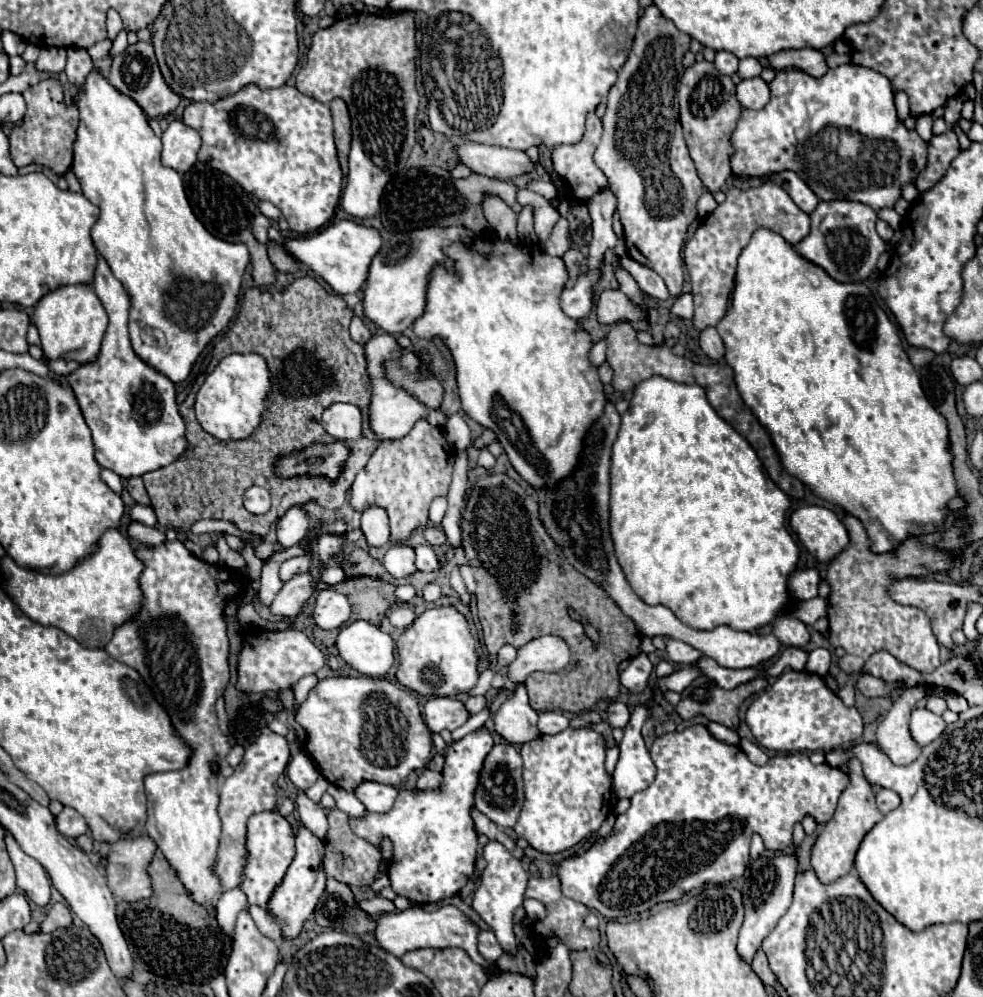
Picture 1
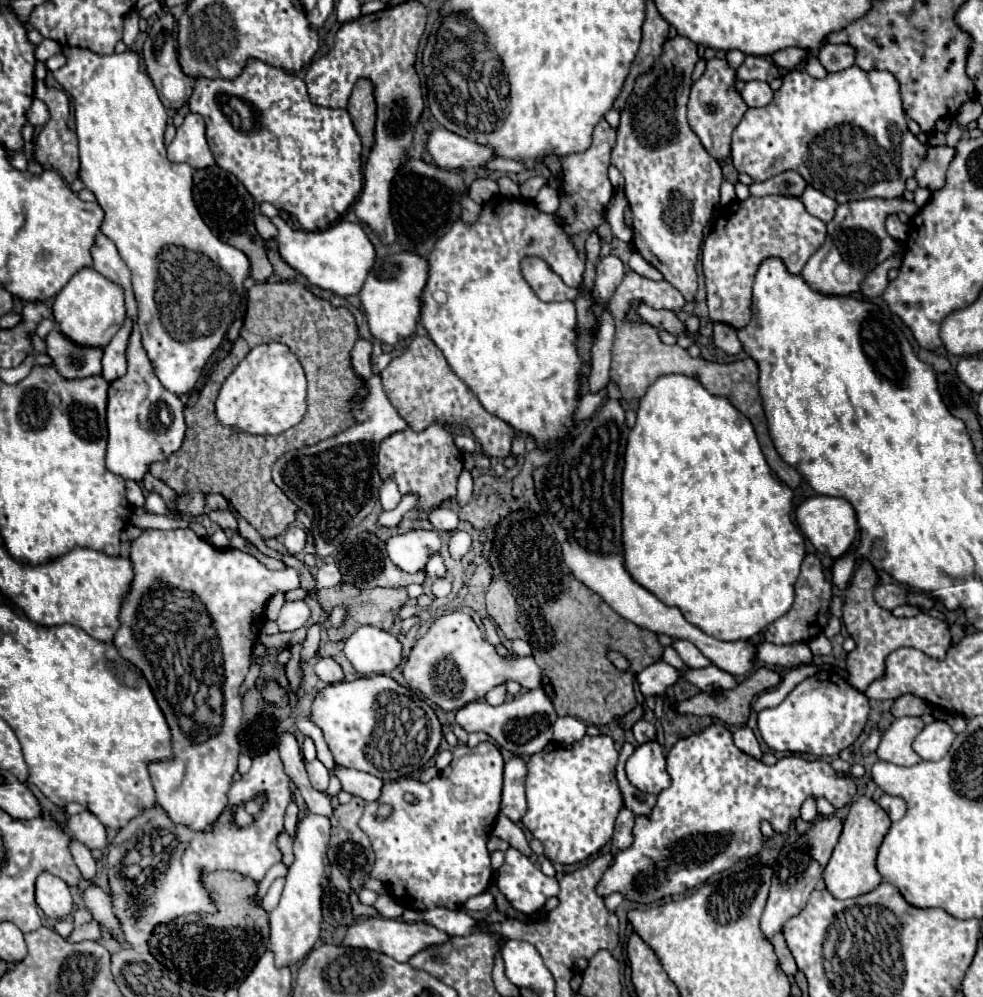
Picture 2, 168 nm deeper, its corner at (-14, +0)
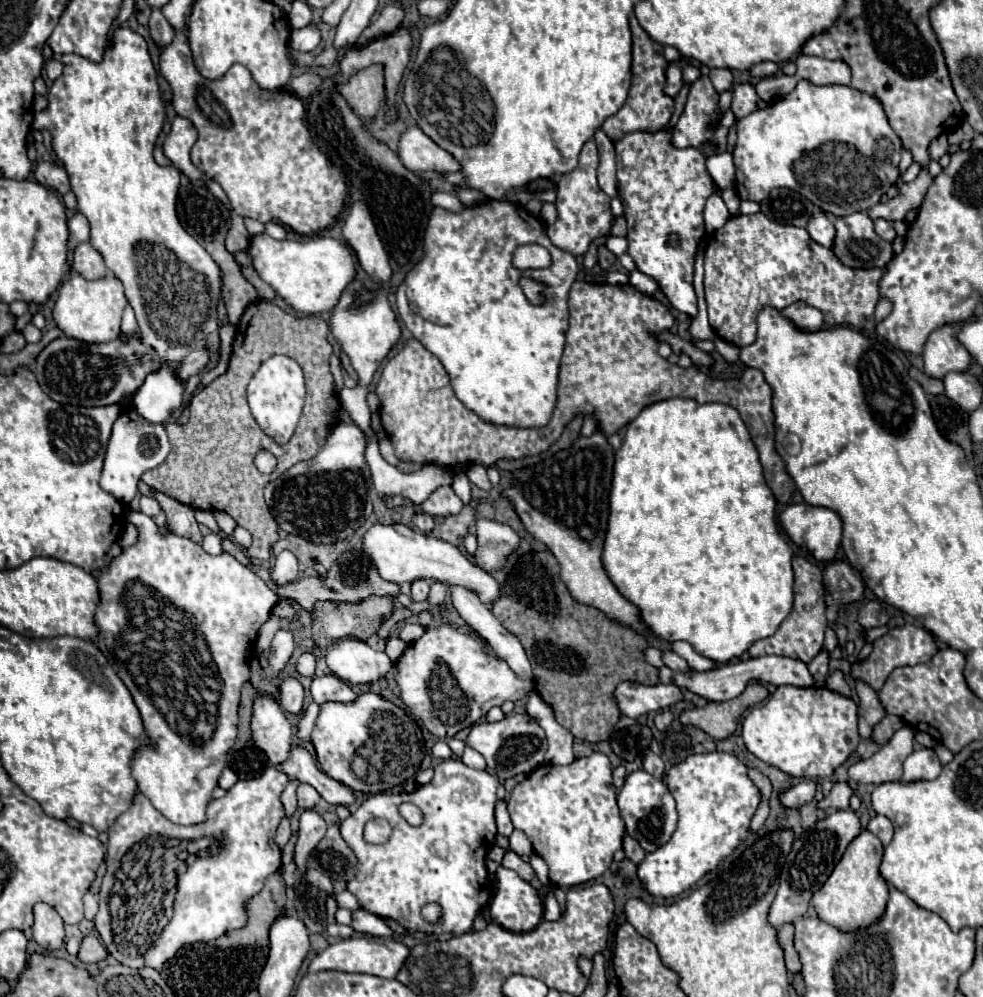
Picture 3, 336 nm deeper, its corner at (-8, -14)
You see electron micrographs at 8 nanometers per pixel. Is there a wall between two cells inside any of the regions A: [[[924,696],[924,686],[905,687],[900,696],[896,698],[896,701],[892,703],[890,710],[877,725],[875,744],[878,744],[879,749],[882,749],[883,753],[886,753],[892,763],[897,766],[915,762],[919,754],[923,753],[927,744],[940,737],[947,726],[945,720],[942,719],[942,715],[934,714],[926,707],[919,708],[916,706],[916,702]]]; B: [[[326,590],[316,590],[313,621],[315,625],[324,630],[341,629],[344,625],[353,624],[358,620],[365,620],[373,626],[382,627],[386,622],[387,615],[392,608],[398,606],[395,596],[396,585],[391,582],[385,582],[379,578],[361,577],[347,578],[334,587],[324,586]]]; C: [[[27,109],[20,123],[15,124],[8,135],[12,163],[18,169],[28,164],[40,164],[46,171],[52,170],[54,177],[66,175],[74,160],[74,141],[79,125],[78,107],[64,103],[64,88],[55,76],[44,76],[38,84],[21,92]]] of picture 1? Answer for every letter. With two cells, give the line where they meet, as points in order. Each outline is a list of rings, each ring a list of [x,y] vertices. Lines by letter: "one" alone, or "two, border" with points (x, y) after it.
A: two, border (915, 705), (911, 709), (908, 729), (910, 736), (924, 749)
B: two, border (331, 588), (341, 593), (350, 604), (350, 613), (346, 623)
C: one

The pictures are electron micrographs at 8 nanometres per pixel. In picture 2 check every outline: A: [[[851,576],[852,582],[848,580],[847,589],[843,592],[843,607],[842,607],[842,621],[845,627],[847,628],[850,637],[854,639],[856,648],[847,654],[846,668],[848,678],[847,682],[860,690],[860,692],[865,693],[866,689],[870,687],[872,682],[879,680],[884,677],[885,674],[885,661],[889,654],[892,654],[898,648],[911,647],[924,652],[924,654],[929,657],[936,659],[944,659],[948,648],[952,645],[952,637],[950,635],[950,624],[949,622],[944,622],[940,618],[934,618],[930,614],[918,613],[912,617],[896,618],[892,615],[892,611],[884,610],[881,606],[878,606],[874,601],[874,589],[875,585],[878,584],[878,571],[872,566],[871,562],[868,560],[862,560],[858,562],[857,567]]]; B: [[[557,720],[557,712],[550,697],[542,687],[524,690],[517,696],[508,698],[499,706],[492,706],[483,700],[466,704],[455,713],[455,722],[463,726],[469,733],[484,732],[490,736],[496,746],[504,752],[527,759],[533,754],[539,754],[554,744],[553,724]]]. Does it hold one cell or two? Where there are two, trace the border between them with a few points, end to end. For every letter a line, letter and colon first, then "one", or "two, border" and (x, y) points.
A: one
B: one

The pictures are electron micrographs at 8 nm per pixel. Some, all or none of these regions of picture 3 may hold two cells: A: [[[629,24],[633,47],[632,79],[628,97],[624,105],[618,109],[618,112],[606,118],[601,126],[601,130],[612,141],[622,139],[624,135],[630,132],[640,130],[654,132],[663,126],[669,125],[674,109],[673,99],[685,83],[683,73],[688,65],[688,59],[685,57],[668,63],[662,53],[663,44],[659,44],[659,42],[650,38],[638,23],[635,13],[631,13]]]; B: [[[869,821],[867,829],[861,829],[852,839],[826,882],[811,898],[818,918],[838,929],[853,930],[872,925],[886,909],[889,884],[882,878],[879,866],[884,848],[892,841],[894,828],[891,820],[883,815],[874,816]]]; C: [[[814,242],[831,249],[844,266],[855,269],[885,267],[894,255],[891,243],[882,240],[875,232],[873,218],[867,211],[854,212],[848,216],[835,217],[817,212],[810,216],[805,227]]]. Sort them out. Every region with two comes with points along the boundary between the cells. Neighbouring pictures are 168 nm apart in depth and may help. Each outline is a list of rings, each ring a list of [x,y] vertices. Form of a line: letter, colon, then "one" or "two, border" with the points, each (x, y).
A: two, border (668, 63), (664, 70), (665, 82), (662, 85), (662, 90), (666, 95), (673, 98)
B: two, border (866, 829), (869, 829), (885, 846)
C: two, border (833, 218), (832, 223), (835, 234), (831, 248)

